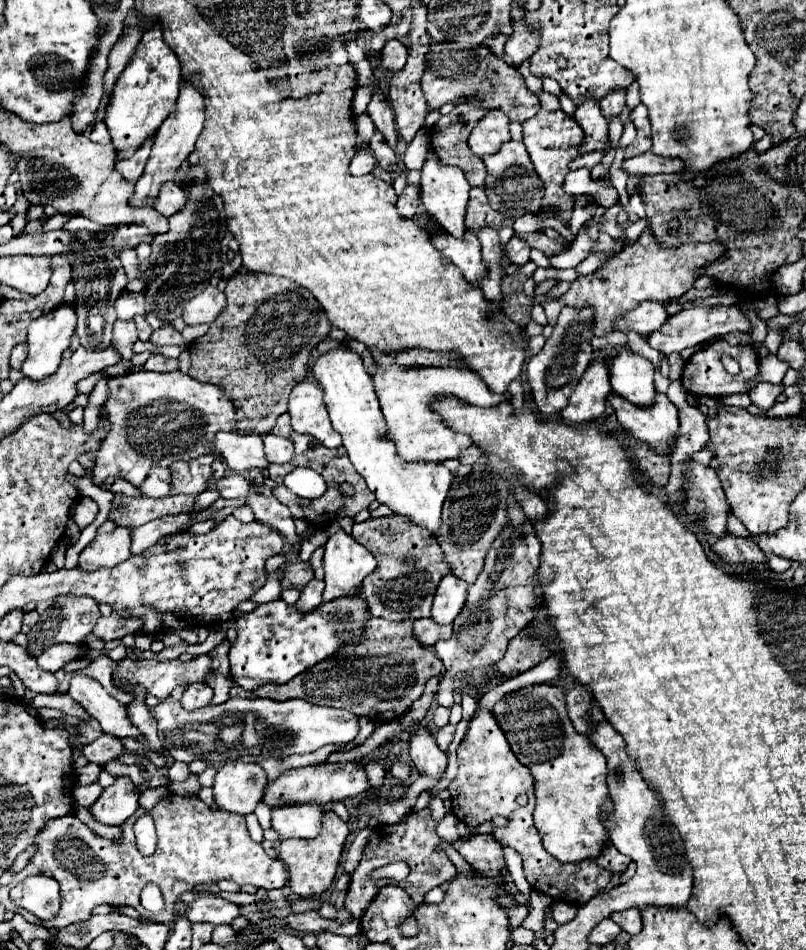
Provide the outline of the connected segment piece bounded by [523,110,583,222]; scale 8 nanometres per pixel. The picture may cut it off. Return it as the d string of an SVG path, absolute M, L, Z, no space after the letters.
M541 110L535 118L523 122L523 144L527 146L527 152L533 160L533 166L539 174L539 178L545 182L545 198L543 198L543 206L555 206L559 208L557 218L567 222L573 214L573 204L575 204L575 196L565 194L563 192L563 178L569 172L569 162L575 160L579 156L579 146L583 142L583 130L581 126L569 118L563 110L557 112L547 112Z

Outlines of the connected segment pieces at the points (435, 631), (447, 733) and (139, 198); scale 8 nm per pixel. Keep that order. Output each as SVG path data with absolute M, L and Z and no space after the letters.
M421 618L413 622L413 636L421 646L435 646L439 640L447 640L453 634L453 626L435 624L431 618Z
M445 726L445 728L441 728L439 732L437 732L437 744L439 744L439 748L441 750L447 750L449 748L449 744L453 742L453 736L455 736L455 726Z
M181 82L181 92L179 92L179 100L177 100L177 110L161 124L161 128L155 134L153 140L153 148L149 154L149 160L145 164L145 172L139 178L139 182L135 184L135 192L131 196L131 206L141 208L141 206L153 206L155 196L159 196L159 188L163 188L163 184L173 182L177 170L181 168L181 164L189 158L189 154L195 148L195 142L203 130L203 122L205 122L205 110L203 110L203 96L187 82Z

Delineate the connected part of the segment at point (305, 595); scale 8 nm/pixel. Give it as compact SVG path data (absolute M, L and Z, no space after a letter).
M313 578L313 580L305 586L305 590L301 592L301 598L299 598L297 604L295 604L295 606L299 608L299 612L311 612L311 608L319 608L323 588L325 588L323 580Z

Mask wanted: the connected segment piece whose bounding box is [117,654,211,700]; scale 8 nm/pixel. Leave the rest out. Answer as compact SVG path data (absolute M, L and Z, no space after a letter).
M197 656L191 662L181 660L129 660L123 658L117 662L117 674L127 684L141 684L149 694L157 696L159 700L167 698L177 684L183 682L203 682L209 674L211 658Z

